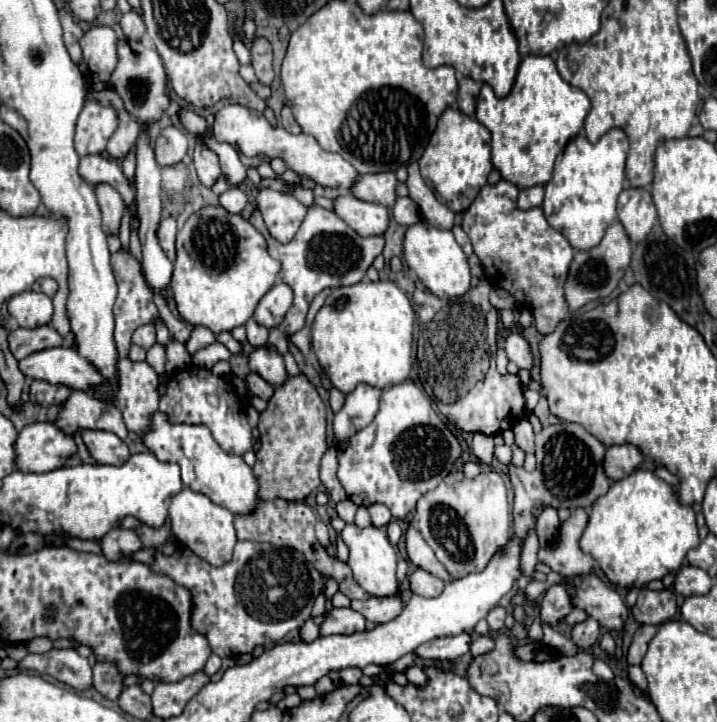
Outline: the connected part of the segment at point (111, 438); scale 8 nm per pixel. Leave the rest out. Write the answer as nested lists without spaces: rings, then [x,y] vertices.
[[[81,430],[79,432],[89,454],[99,462],[99,464],[123,464],[129,460],[129,448],[127,444],[113,432],[105,430]]]

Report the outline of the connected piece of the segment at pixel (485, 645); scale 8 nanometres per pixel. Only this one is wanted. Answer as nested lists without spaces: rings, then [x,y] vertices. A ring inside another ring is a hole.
[[[475,636],[471,644],[471,654],[481,656],[485,652],[491,652],[495,648],[495,640],[491,636]]]

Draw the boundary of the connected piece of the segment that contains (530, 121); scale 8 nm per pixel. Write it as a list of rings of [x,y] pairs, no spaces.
[[[525,56],[517,84],[505,98],[497,98],[489,84],[477,96],[475,118],[491,132],[491,160],[505,180],[517,188],[547,184],[557,154],[583,128],[591,104],[583,90],[565,82],[551,56]]]

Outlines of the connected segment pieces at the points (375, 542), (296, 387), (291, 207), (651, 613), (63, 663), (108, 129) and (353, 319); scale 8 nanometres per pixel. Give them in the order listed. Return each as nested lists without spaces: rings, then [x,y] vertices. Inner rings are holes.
[[[347,524],[341,530],[341,538],[349,548],[349,568],[353,570],[353,578],[359,582],[359,586],[369,592],[371,596],[393,596],[399,592],[399,582],[395,578],[395,568],[397,568],[397,552],[395,548],[389,544],[389,538],[385,534],[385,530],[377,528],[377,526],[367,526],[367,528],[359,528],[355,524]]]
[[[303,374],[289,376],[285,384],[275,388],[269,406],[261,412],[257,428],[261,432],[261,448],[257,452],[253,470],[259,478],[261,500],[305,500],[321,486],[319,460],[327,450],[325,402],[321,400],[315,386]]]
[[[261,190],[257,194],[255,202],[263,214],[263,220],[269,228],[271,236],[277,238],[279,242],[289,242],[295,236],[295,232],[299,230],[305,214],[307,214],[307,206],[291,194]]]
[[[645,588],[639,594],[637,604],[631,608],[631,614],[639,624],[659,626],[661,622],[673,620],[675,614],[677,614],[675,592],[669,590],[669,588],[663,588],[663,590]]]
[[[51,648],[45,654],[27,654],[17,662],[17,670],[25,668],[49,674],[77,690],[91,686],[91,666],[75,648]]]
[[[87,102],[77,118],[75,150],[79,156],[105,152],[107,140],[117,128],[117,112],[97,102]]]
[[[391,280],[359,282],[327,296],[311,328],[311,346],[331,386],[343,394],[361,382],[387,388],[407,380],[411,372],[415,312],[409,298]]]

